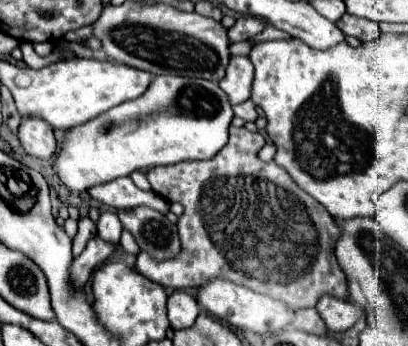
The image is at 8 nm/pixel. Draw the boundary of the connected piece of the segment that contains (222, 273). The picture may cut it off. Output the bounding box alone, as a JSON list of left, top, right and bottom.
[136,127,348,309]

